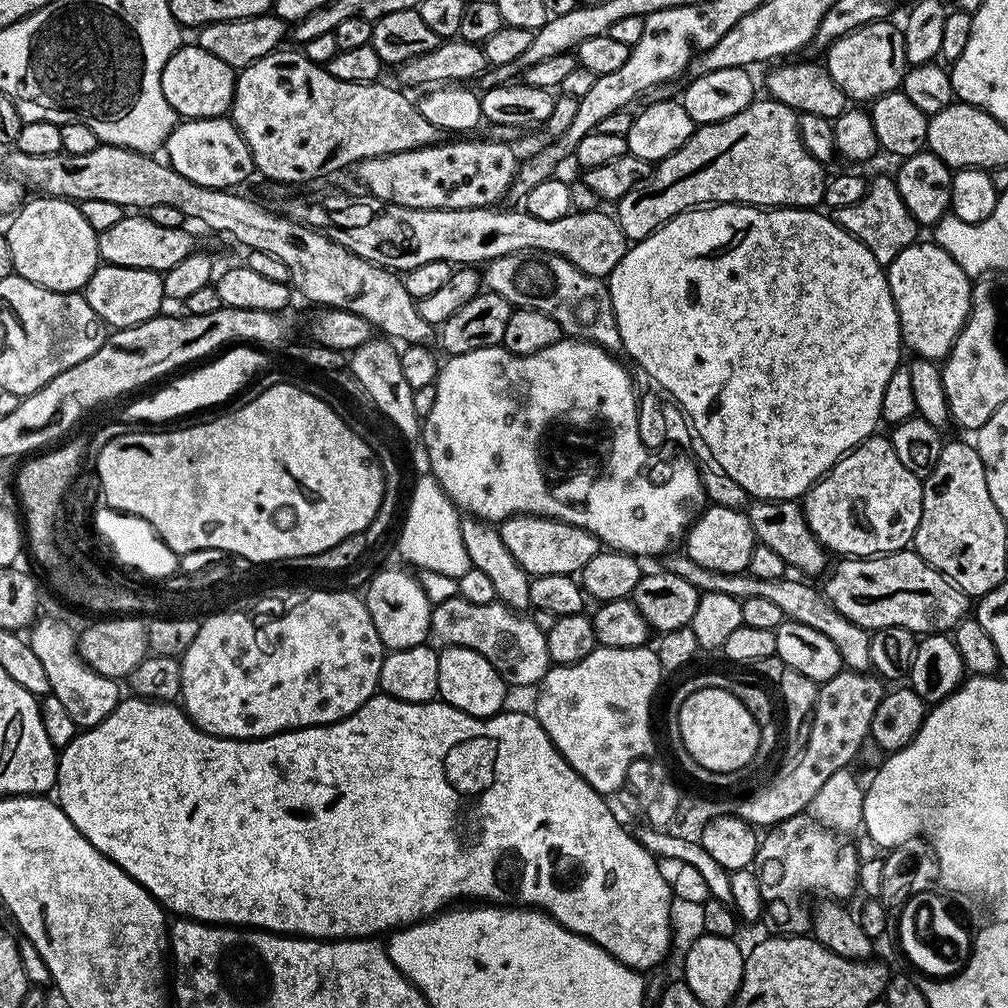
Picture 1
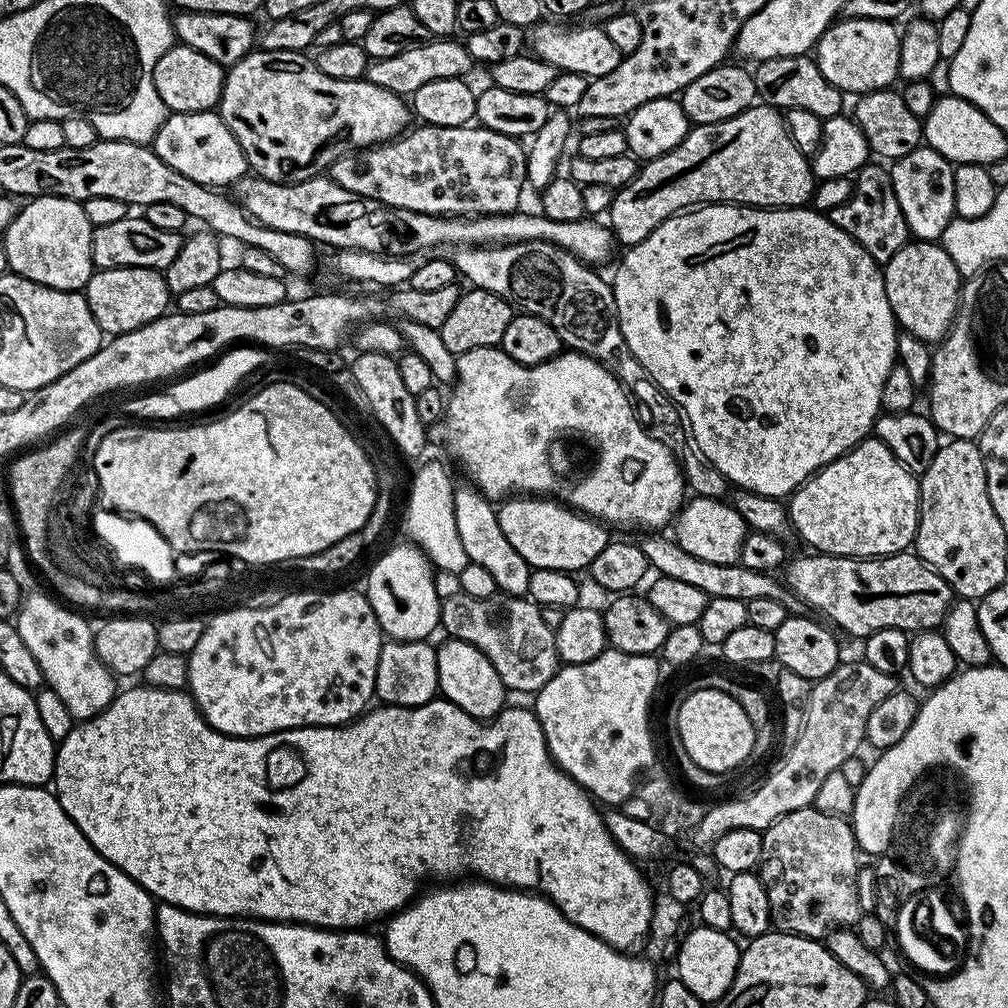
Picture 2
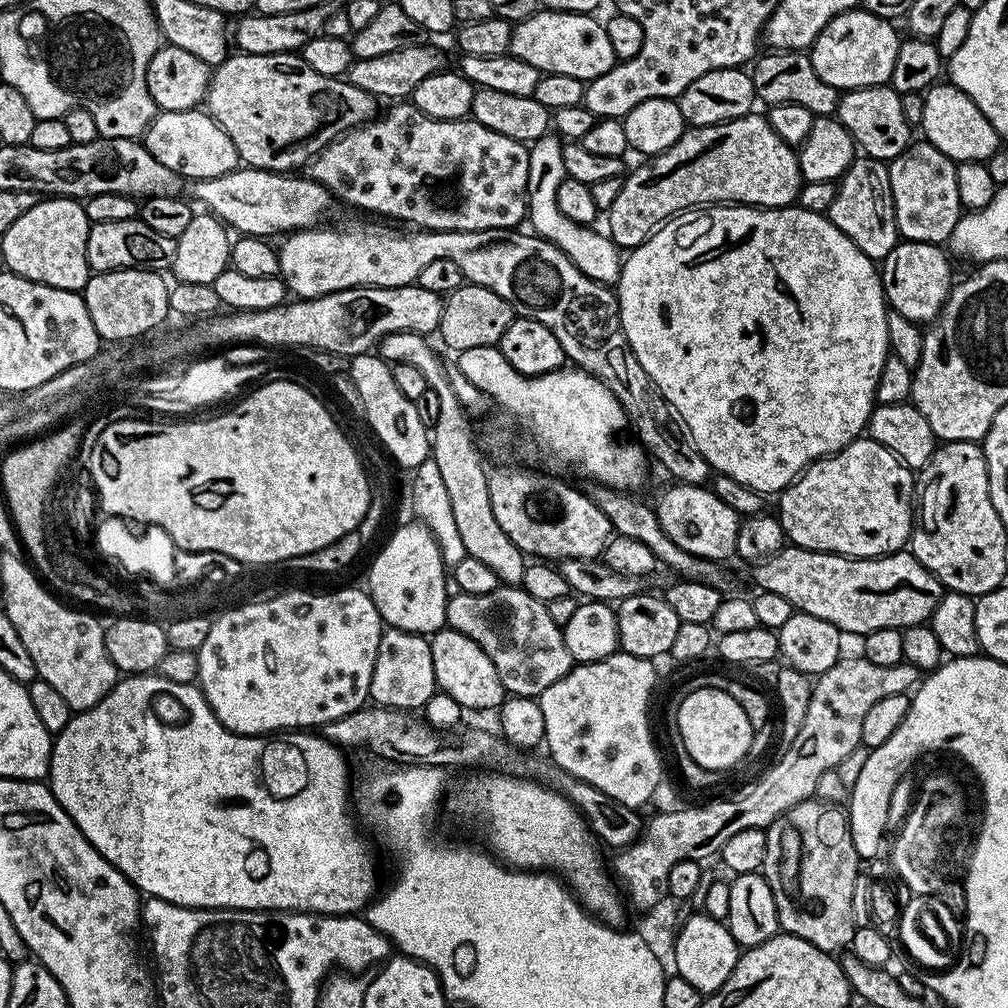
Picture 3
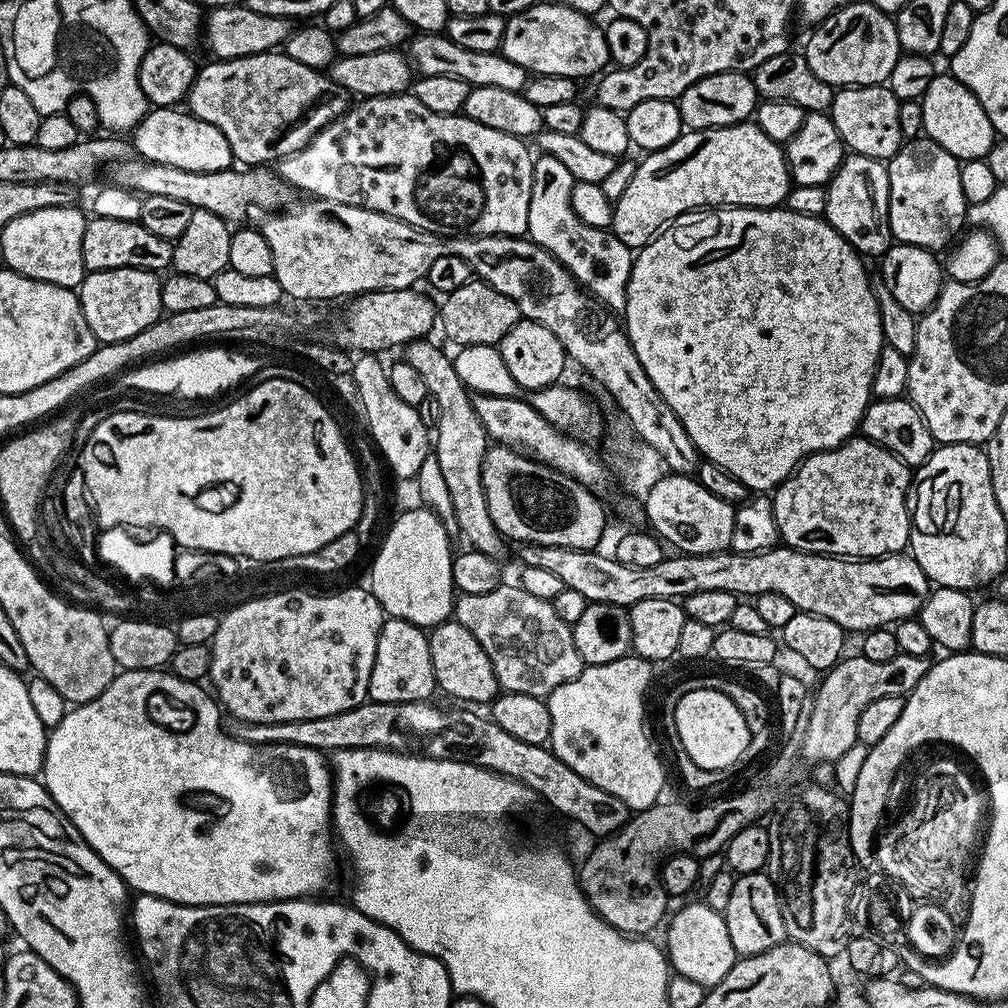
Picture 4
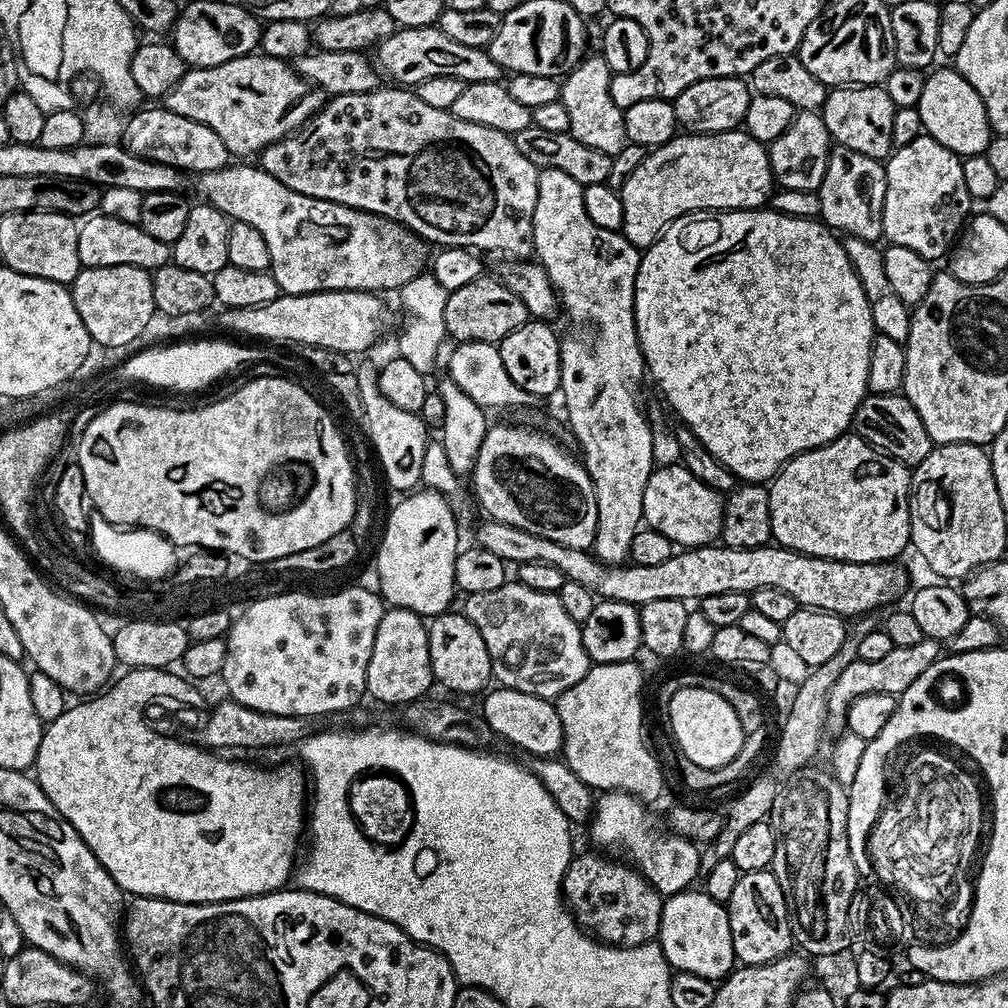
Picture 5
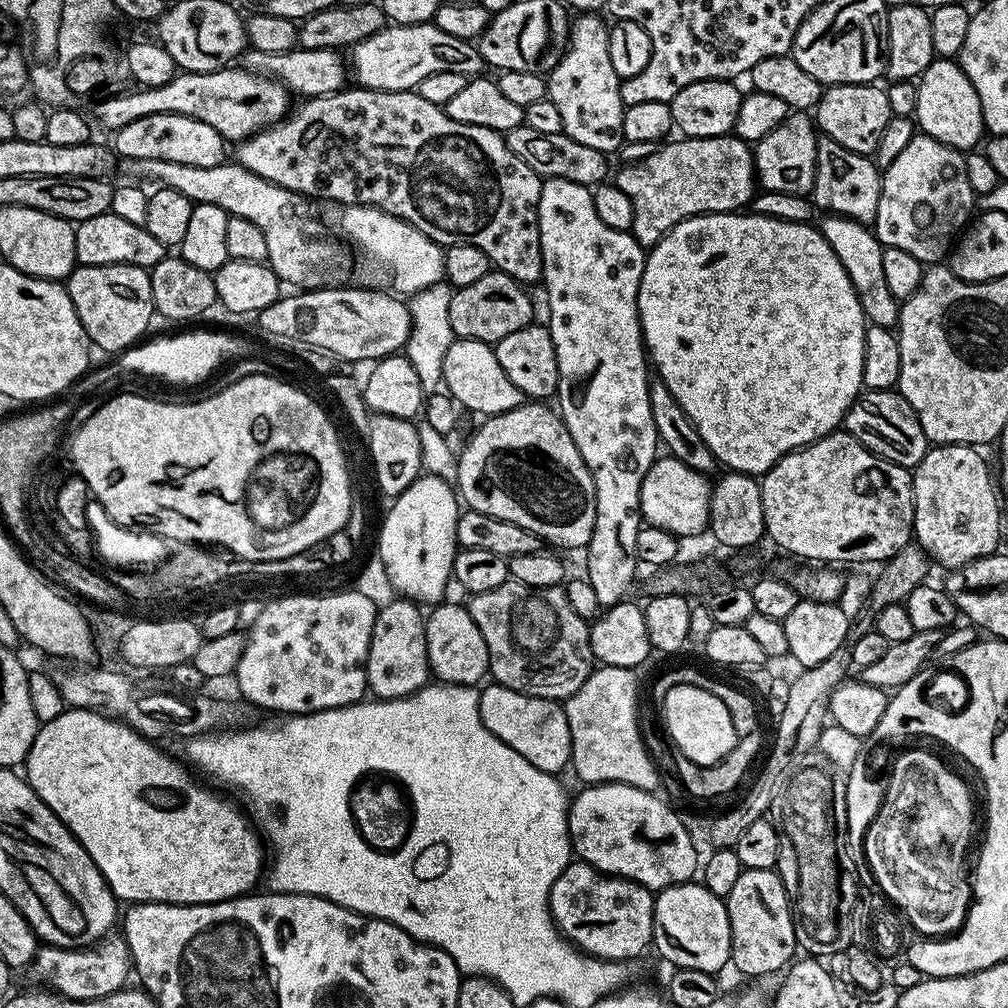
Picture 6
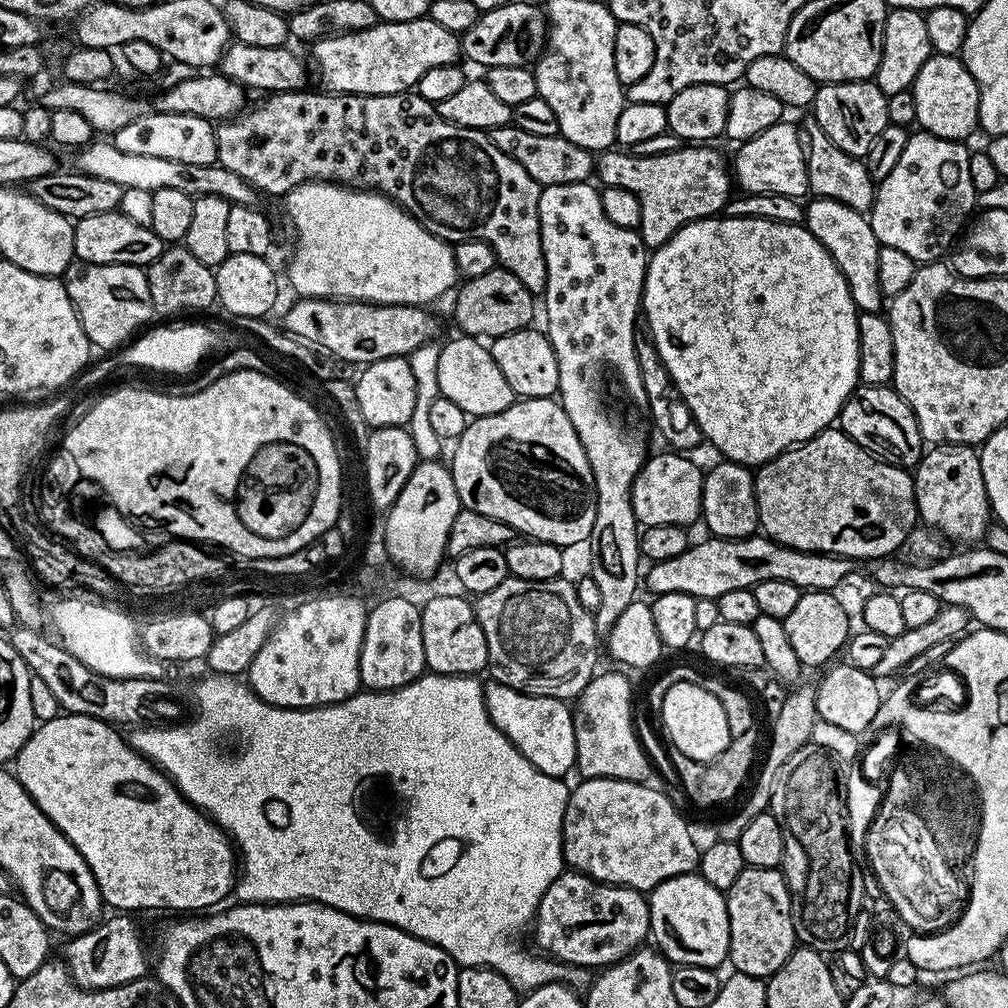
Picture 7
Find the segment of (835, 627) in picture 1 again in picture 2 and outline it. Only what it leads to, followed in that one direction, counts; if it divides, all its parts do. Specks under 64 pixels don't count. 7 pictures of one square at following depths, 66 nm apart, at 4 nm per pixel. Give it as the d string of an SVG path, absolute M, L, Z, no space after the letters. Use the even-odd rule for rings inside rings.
M648 534L645 540L639 541L642 554L646 554L649 569L653 573L674 578L678 582L686 582L689 586L695 586L702 590L709 598L738 598L742 601L753 600L754 598L774 598L774 602L782 602L789 614L794 616L805 615L806 605L804 601L796 597L795 592L788 587L787 583L780 584L775 575L758 570L746 570L741 564L719 564L718 562L706 562L702 558L694 558L687 550L677 544L675 539L664 537L664 534Z

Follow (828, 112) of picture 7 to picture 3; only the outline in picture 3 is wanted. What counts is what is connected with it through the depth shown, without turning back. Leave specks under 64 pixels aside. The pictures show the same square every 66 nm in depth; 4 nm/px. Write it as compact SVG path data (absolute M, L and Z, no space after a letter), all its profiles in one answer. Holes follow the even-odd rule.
M875 84L869 88L854 88L845 91L840 98L835 115L850 130L857 149L863 155L890 162L898 158L913 143L913 125L909 124L902 110L902 95L888 84Z

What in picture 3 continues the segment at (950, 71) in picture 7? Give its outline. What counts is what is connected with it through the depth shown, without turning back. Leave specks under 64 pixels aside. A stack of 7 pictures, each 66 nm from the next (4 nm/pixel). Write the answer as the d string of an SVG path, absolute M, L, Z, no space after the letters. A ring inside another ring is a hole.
M936 82L923 93L924 113L922 114L923 139L932 144L953 162L978 160L987 162L997 148L1001 147L1000 135L990 126L986 114L974 106L974 102L951 82Z

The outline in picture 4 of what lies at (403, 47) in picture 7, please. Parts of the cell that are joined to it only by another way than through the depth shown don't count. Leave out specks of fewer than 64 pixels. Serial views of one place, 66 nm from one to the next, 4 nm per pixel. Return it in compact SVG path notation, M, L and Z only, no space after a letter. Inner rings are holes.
M420 34L411 41L410 59L415 71L420 76L433 76L434 74L446 74L450 78L462 78L470 86L481 88L482 86L498 86L498 90L510 90L511 92L523 92L528 85L530 74L518 62L510 62L504 53L487 52L481 54L478 50L465 50L458 46L446 34Z

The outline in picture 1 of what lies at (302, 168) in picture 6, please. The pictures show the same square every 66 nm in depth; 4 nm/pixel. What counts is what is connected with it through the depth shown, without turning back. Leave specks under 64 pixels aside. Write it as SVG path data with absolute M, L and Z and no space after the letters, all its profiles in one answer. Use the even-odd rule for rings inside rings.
M448 138L424 148L360 160L354 165L356 180L367 195L407 208L466 210L499 205L516 177L516 152L503 140L472 139L476 138Z

